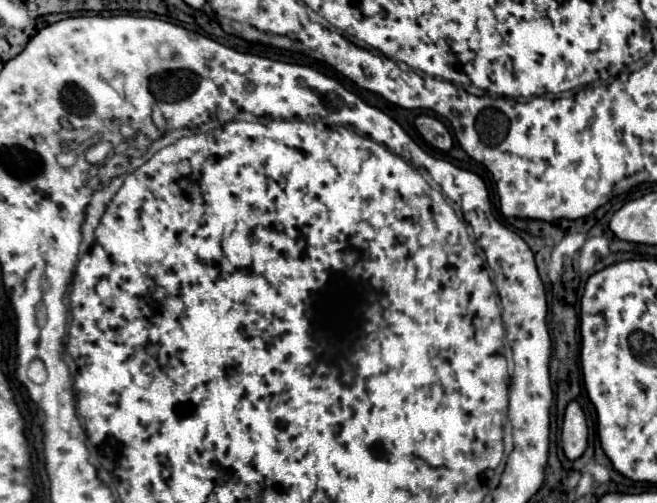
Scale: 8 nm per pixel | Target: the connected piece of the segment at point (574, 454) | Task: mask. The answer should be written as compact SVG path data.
M570 402L564 414L564 428L562 428L562 450L568 460L576 460L586 450L586 418L582 408L576 402Z

